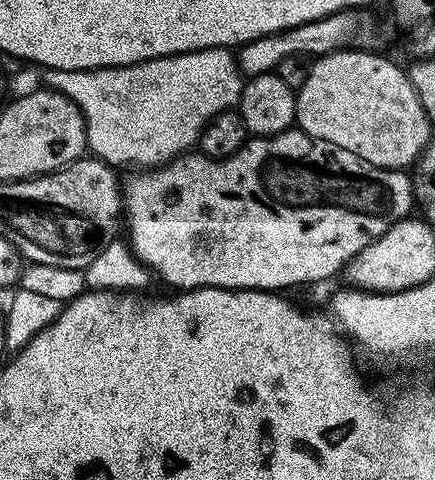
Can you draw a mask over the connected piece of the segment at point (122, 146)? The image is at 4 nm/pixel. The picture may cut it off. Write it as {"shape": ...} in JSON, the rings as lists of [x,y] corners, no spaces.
{"shape":[[[218,47],[197,49],[194,53],[173,53],[170,57],[156,57],[134,65],[115,65],[111,69],[45,69],[44,84],[69,97],[81,109],[87,149],[96,160],[110,167],[158,167],[192,150],[198,144],[205,124],[240,102],[243,74],[238,58],[229,53],[232,52],[228,48]]]}

